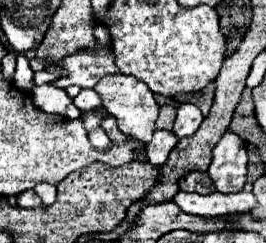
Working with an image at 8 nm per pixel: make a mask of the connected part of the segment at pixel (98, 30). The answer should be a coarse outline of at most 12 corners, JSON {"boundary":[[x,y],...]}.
{"boundary":[[97,24],[95,48],[59,62],[59,88],[93,88],[115,66],[109,30]]}

